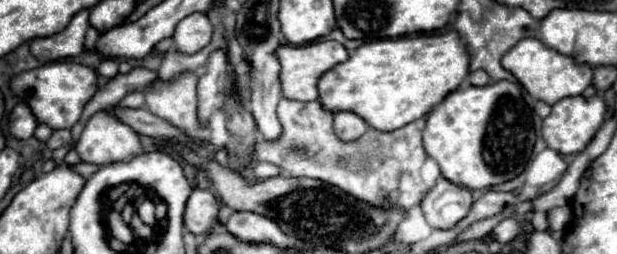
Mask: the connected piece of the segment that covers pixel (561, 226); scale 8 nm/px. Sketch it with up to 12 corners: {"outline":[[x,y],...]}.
{"outline":[[571,206],[547,212],[551,230],[565,230],[571,222]]}

